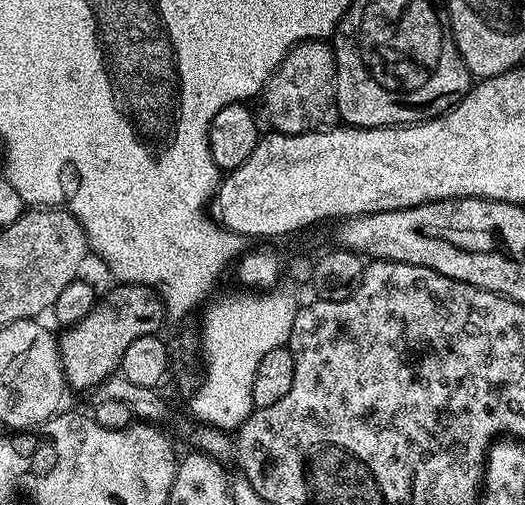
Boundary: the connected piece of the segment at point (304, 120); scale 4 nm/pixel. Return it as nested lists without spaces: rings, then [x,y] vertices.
[[[324,41],[300,43],[268,79],[262,101],[270,109],[274,128],[281,135],[330,131],[341,122],[336,104],[336,52]]]

